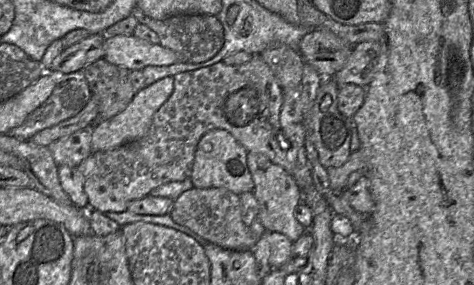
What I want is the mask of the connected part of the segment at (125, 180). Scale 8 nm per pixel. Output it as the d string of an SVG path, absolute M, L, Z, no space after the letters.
M253 55L252 59L249 62L239 65L226 65L220 61L208 67L179 73L173 77L173 80L173 92L171 93L167 101L154 114L151 127L145 136L133 142L127 143L125 145L110 150L93 152L89 157L82 161L80 165L77 166L77 170L83 175L84 178L83 186L88 199L88 206L86 207L87 212L90 210L97 210L104 214L106 212L121 213L127 210L129 204L132 201L141 199L149 195L152 189L169 182L184 181L185 179L188 179L192 173L195 151L197 149L199 140L205 133L215 129L228 131L247 151L261 153L267 156L271 162L284 168L295 179L295 171L298 167L296 153L293 149L287 148L284 145L284 141L282 140L280 134L279 117L283 105L283 90L270 67L264 62L264 60L259 55Z

